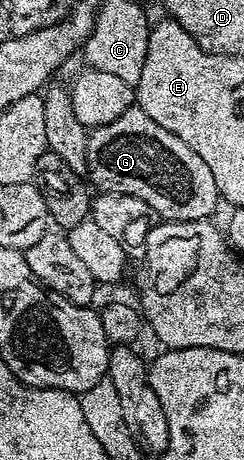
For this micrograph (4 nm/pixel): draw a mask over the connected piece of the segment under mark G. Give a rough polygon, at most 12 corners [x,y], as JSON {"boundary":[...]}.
{"boundary":[[136,107],[92,130],[88,180],[158,218],[212,218],[207,163]]}

